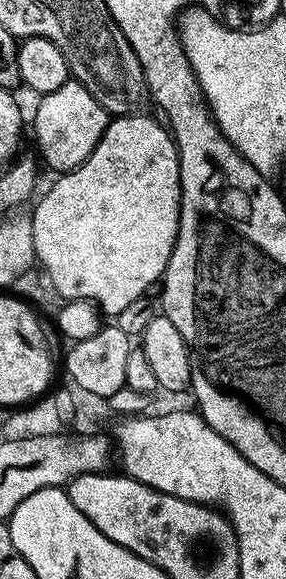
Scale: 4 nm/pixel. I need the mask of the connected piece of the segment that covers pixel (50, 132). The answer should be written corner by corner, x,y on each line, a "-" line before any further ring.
76,80
65,82
63,88
55,88
55,92
40,95
38,102
41,103
33,114
33,138
37,141
36,153
40,161
57,170
58,175
79,168
87,156
95,152
95,144
99,144
109,126
111,115
105,111
103,104
99,104
99,100
95,100
95,96
91,96
91,92
87,92
82,82

